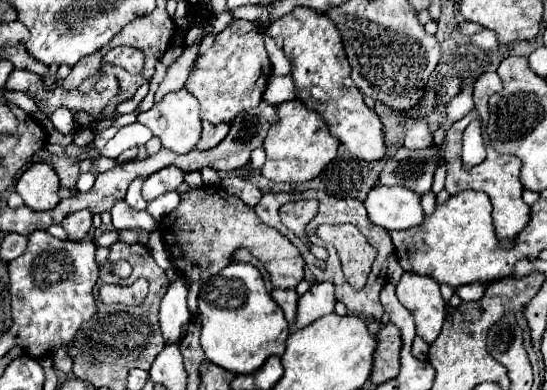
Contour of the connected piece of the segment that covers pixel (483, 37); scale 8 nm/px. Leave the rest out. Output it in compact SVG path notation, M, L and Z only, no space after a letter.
M484 28L471 37L471 42L487 52L494 52L499 48L497 38L494 31Z

